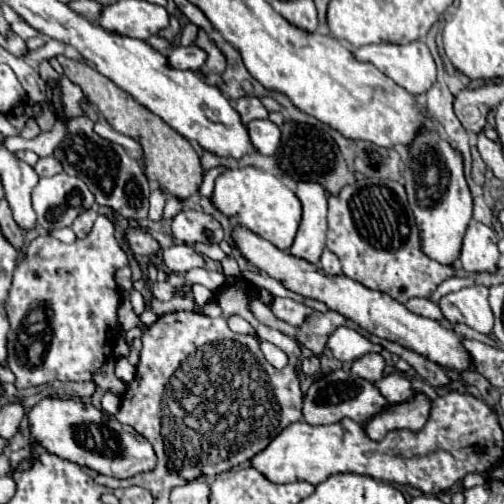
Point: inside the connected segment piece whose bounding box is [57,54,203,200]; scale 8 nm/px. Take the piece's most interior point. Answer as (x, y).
(171, 160)

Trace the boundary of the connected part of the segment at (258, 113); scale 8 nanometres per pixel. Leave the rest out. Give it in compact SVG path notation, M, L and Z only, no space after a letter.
M241 96L233 104L235 104L237 112L241 114L241 120L245 120L245 124L255 118L265 118L265 106L261 104L261 100L257 96Z

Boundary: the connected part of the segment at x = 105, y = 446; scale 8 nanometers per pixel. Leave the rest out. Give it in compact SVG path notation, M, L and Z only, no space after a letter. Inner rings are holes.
M41 400L29 412L29 428L31 438L51 454L113 478L131 478L153 470L157 464L153 446L143 436L135 434L133 428L117 422L103 410L83 404L81 400Z

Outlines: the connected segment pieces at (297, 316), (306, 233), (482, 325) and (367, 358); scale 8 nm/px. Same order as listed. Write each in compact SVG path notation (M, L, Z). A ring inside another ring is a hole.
M273 296L273 302L269 304L269 308L279 320L291 324L293 328L299 328L305 322L305 318L313 312L313 308L299 304L293 298L279 298L279 296Z
M299 180L295 196L303 204L303 220L291 246L291 254L317 264L325 248L327 190L315 180Z
M469 286L459 292L451 292L439 298L439 308L449 322L467 324L469 328L491 334L493 314L487 302L489 288L487 286Z
M369 352L361 358L357 358L353 364L351 364L351 372L359 378L365 378L369 382L375 382L383 376L383 368L385 368L385 360L381 358L381 354L377 352Z

